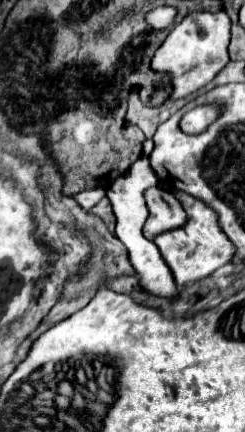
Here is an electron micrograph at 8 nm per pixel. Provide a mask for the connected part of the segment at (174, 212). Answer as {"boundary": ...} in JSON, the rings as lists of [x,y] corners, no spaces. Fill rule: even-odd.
{"boundary":[[[148,188],[144,192],[144,198],[146,198],[148,212],[150,212],[143,229],[147,239],[153,240],[162,232],[184,226],[186,212],[182,210],[180,202],[174,196],[170,196],[170,200],[168,200],[166,192],[162,188]]]}

